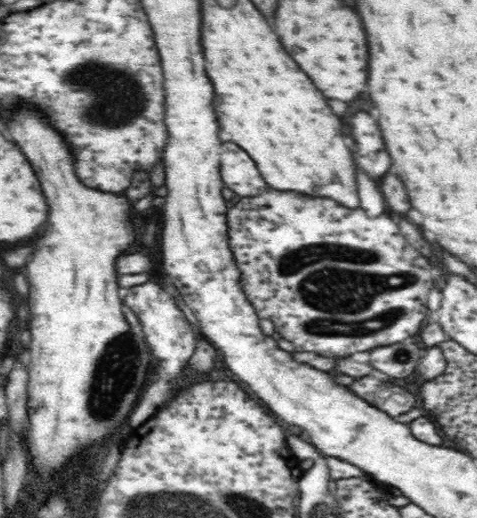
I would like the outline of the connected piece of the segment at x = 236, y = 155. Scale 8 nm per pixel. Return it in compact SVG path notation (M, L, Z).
M226 142L221 152L219 173L225 186L241 197L254 197L264 190L266 182L254 160L233 142Z

